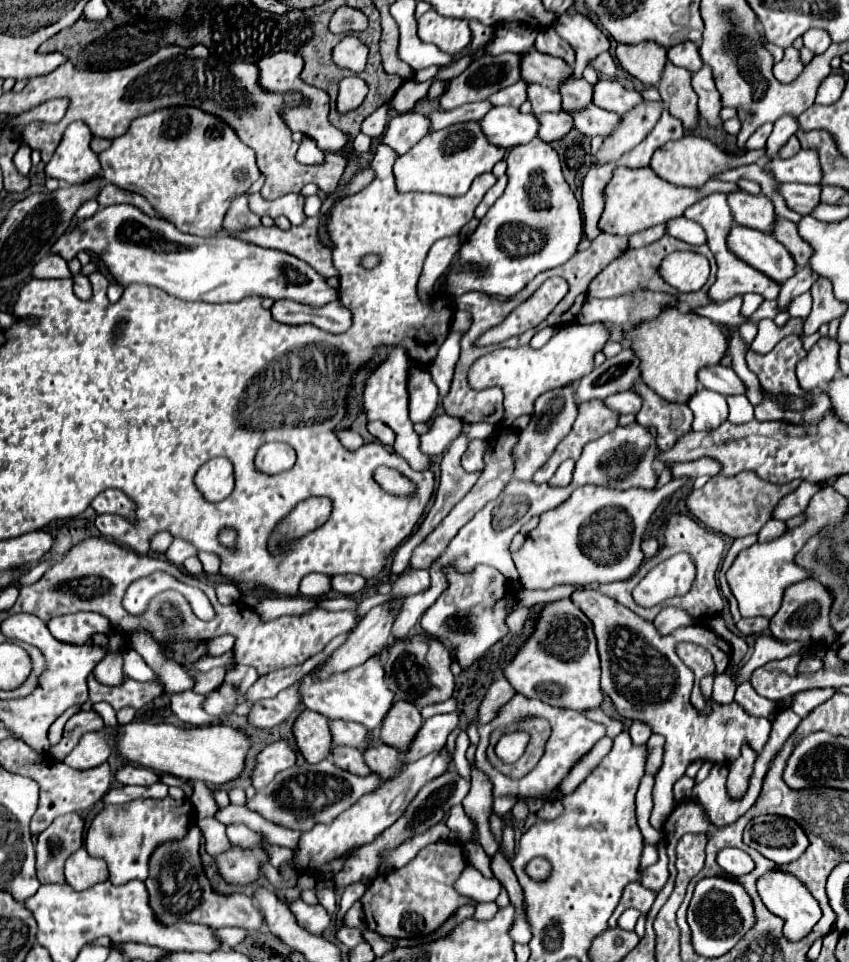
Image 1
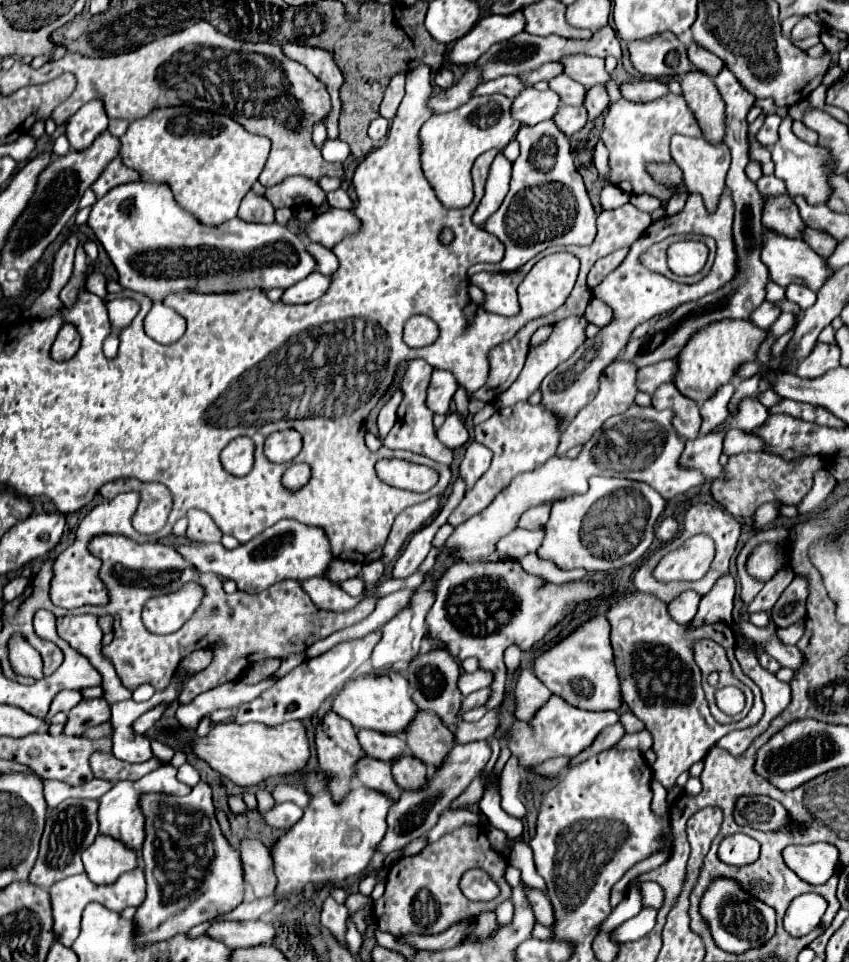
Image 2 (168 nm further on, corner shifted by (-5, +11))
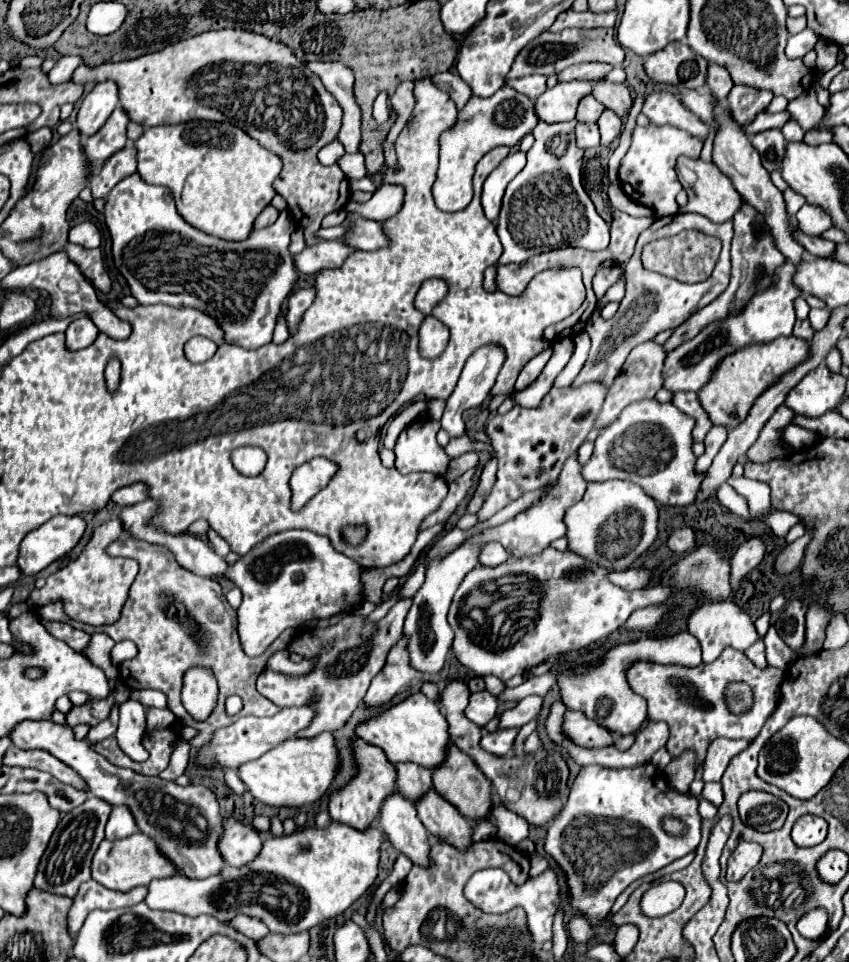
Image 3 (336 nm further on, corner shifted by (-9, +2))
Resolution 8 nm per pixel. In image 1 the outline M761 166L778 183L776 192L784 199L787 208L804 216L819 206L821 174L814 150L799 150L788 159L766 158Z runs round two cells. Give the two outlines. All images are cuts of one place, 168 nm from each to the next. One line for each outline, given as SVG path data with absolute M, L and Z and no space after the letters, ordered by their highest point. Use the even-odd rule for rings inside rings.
M799 150L796 155L788 159L778 156L766 158L761 166L778 184L820 183L819 159L814 150Z
M778 184L776 192L784 199L787 208L801 216L811 214L815 206L820 204L821 186L819 184Z

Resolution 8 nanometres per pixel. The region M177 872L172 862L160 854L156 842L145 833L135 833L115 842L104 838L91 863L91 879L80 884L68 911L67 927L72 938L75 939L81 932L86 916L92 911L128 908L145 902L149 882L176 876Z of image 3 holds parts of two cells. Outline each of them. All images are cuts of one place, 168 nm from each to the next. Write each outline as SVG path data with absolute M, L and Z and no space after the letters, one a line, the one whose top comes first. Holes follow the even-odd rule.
M135 833L115 842L104 838L91 863L91 878L107 889L128 892L134 887L147 886L154 879L177 875L172 862L160 854L159 846L145 833Z
M92 878L80 884L78 894L74 896L67 916L67 927L72 938L75 939L81 932L86 916L92 911L138 905L140 902L145 902L147 893L147 886L138 886L128 892L120 892L107 889Z

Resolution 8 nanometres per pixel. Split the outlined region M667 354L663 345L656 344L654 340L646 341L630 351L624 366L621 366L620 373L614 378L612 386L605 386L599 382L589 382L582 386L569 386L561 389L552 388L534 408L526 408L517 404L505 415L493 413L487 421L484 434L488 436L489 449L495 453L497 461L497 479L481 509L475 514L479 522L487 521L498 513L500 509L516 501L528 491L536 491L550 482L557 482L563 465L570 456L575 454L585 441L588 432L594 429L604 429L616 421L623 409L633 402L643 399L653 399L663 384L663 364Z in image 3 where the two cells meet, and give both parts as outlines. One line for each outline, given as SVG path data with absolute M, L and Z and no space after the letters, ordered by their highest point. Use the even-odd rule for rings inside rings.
M654 340L646 341L630 351L624 366L621 366L620 373L614 378L612 386L609 386L607 396L604 398L602 409L597 416L594 429L604 429L616 421L623 409L633 402L643 401L643 399L653 399L663 384L663 364L667 354L663 345L656 344Z
M599 382L552 388L537 407L526 408L515 404L505 415L493 413L484 434L490 440L489 449L495 453L497 479L481 509L475 514L479 522L487 521L524 493L557 482L565 461L577 452L595 425L608 391L609 388Z

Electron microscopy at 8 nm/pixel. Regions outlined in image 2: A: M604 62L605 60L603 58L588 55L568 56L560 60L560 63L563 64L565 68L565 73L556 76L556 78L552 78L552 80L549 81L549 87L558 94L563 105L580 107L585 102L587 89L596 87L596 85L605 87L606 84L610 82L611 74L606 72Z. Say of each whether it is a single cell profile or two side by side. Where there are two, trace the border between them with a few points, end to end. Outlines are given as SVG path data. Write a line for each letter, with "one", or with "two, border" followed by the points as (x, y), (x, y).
A: two, border (564, 73), (579, 81), (586, 89)

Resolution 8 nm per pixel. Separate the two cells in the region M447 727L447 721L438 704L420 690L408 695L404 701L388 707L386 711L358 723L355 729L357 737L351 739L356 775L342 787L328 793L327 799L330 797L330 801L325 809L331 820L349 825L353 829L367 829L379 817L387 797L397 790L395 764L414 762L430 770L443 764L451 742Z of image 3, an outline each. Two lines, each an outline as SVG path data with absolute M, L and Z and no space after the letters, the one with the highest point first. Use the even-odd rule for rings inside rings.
M422 691L408 695L404 701L388 707L378 715L373 715L356 725L355 733L367 744L376 745L392 764L414 762L424 768L439 768L443 764L451 736L448 734L447 721L440 712L438 704L426 697Z
M352 737L352 749L354 749L354 761L356 762L356 775L352 780L344 783L342 787L332 789L327 795L328 806L325 805L331 820L340 824L349 825L353 829L365 830L379 817L384 801L391 796L396 788L395 764L392 764L385 754L376 745L367 744L364 739Z

